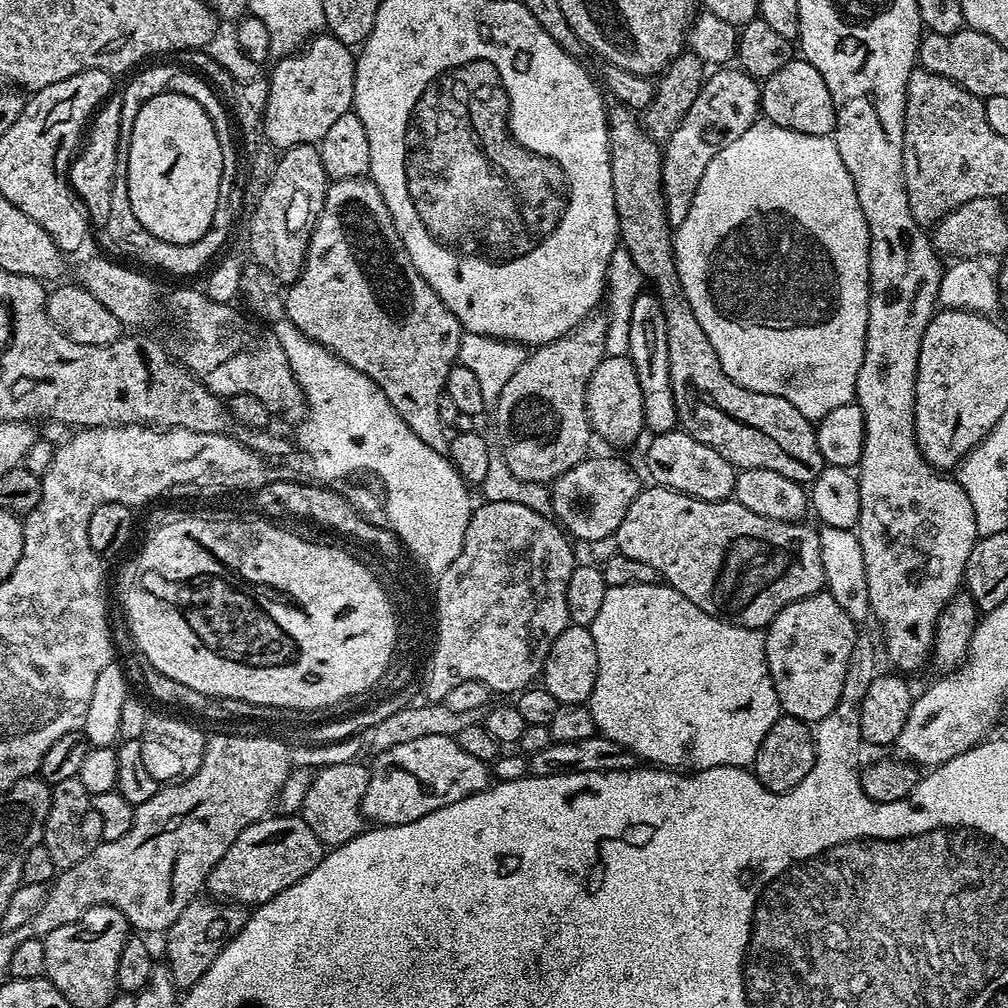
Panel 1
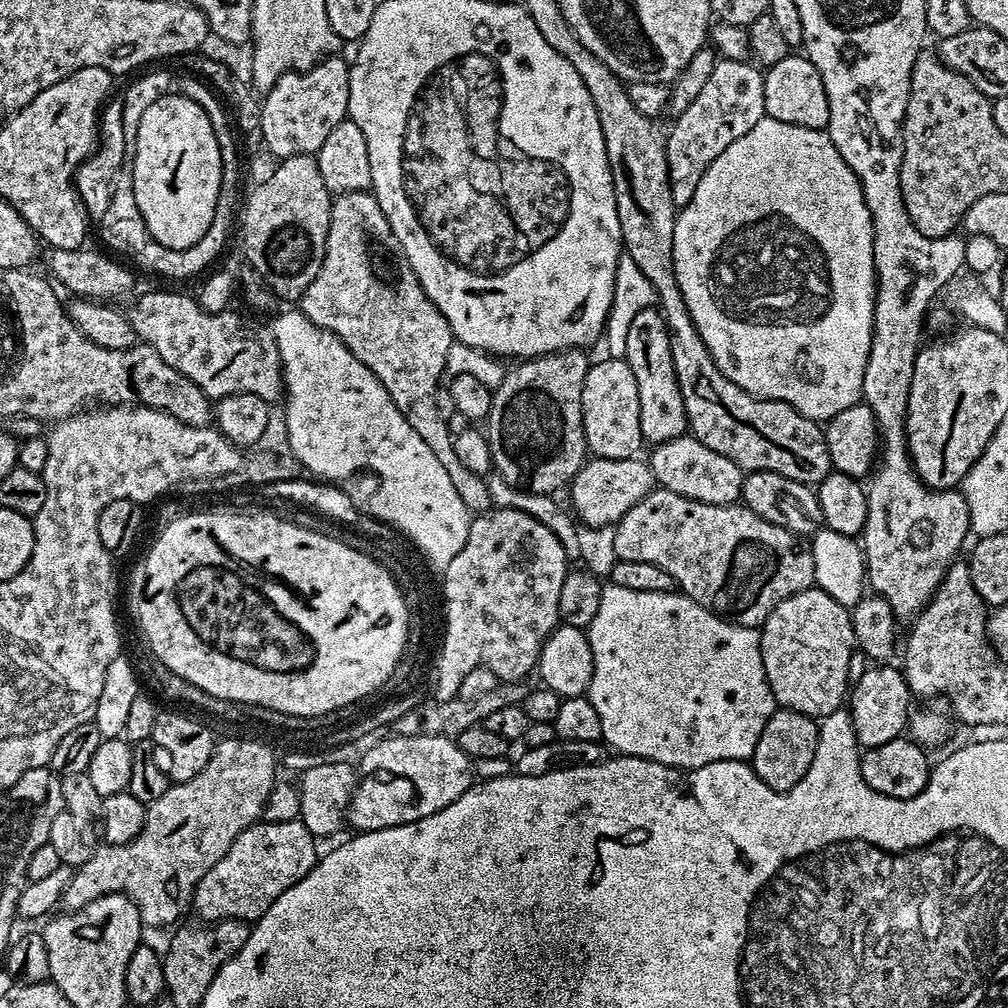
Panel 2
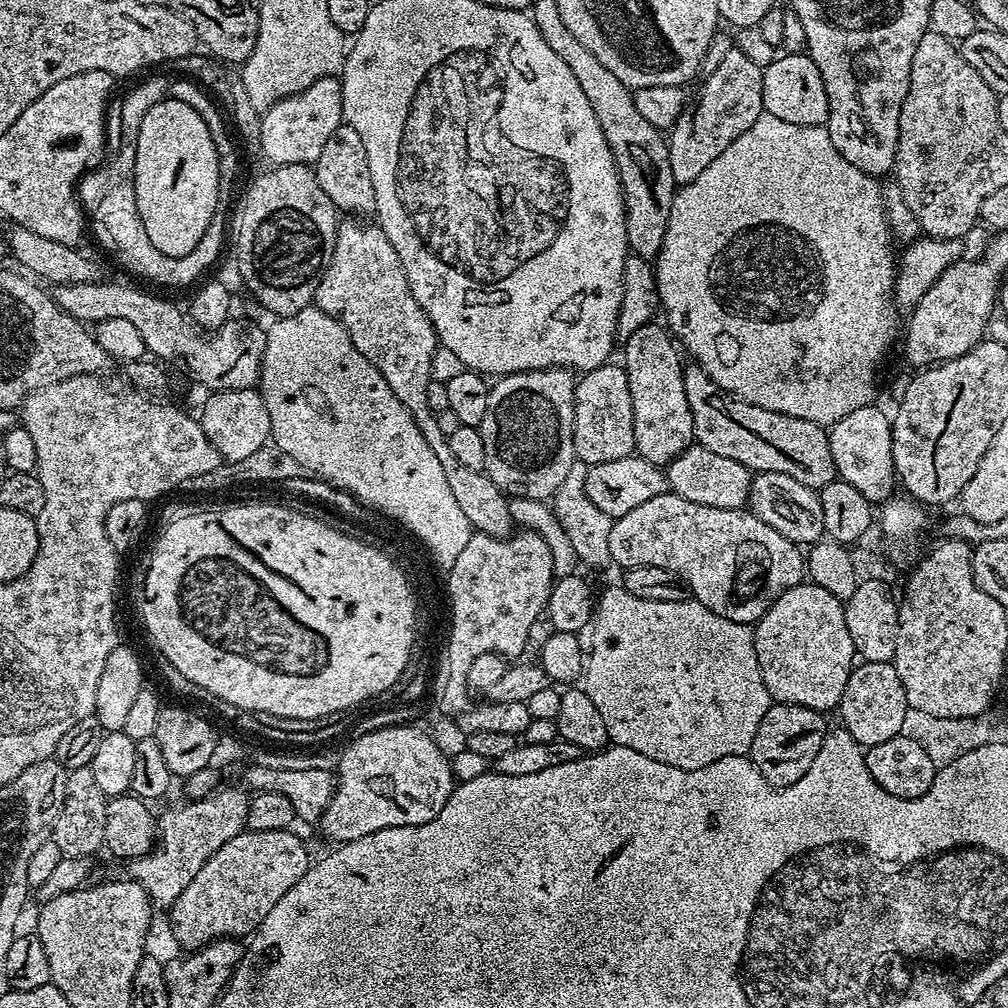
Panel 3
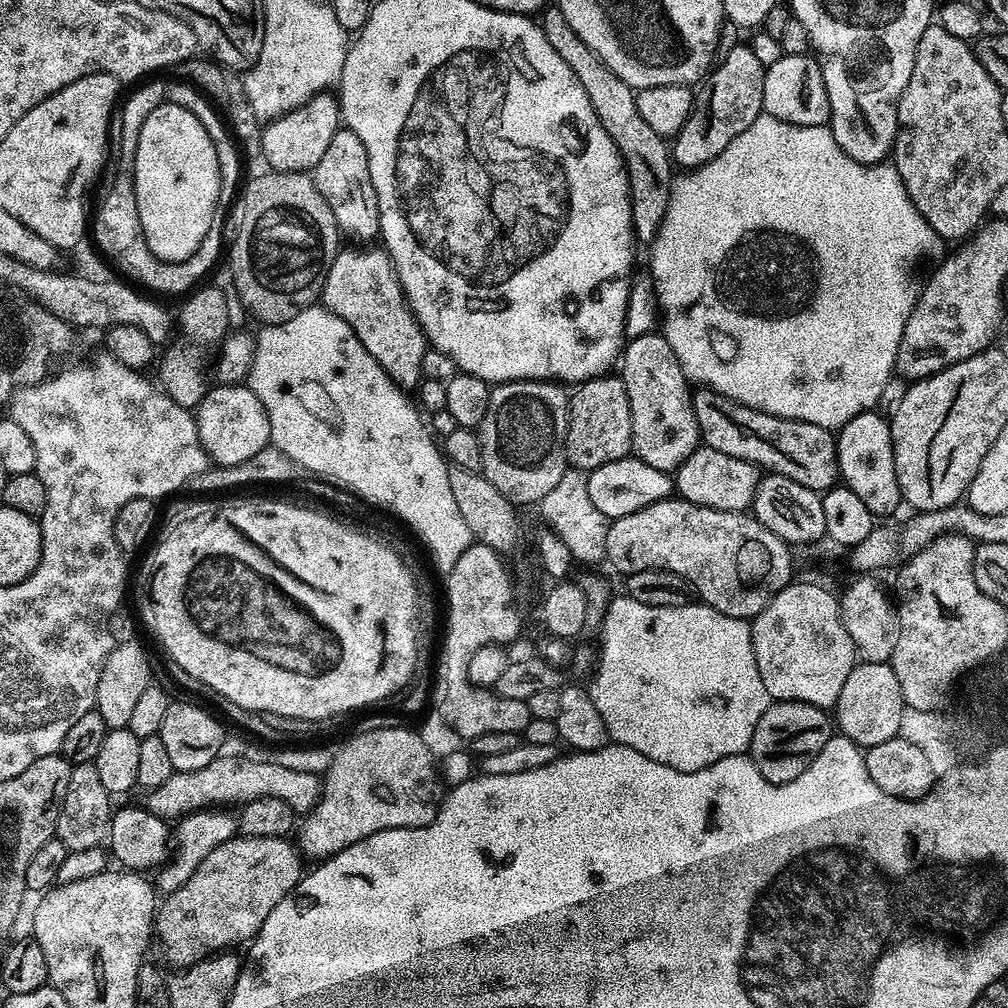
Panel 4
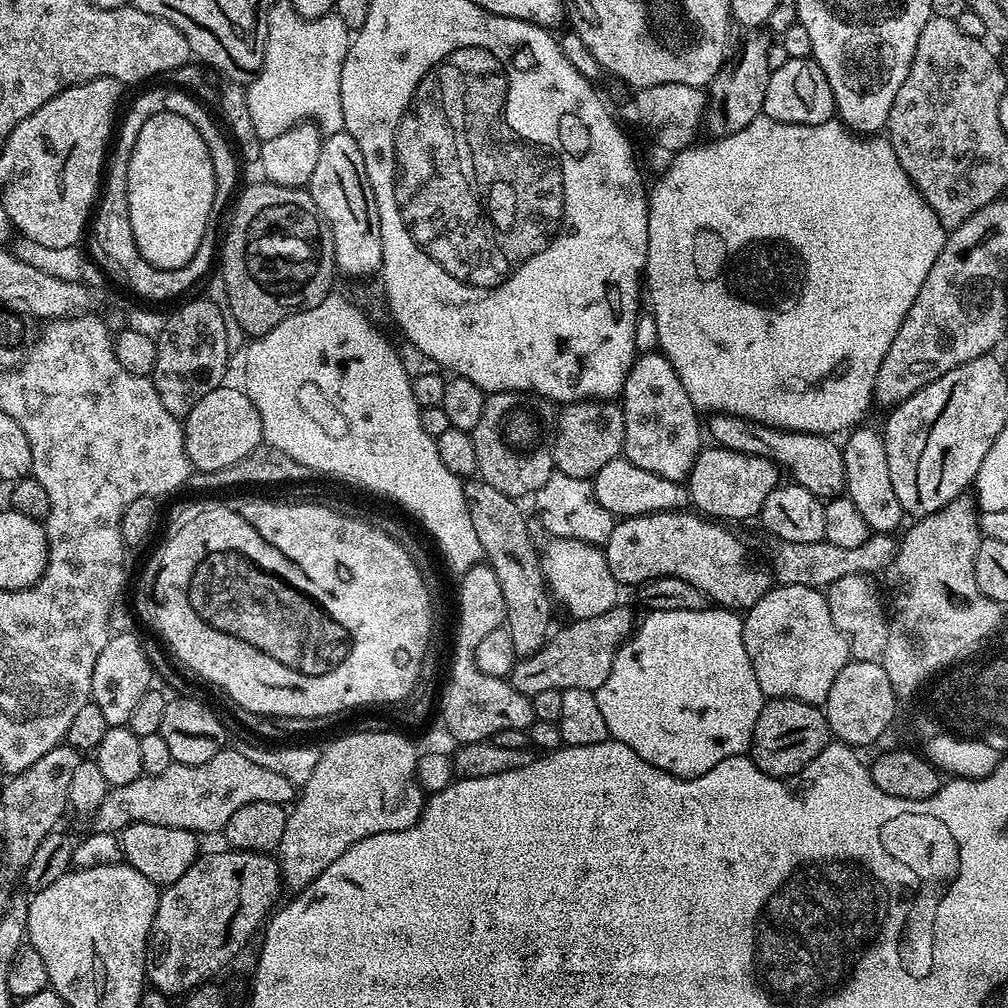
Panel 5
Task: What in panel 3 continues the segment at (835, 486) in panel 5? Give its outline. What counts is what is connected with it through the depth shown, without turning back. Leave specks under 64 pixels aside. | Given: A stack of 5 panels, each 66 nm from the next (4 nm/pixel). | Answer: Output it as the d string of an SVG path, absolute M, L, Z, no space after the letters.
M688 366L684 369L684 385L686 386L686 402L690 402L690 414L694 414L694 440L697 445L713 454L723 454L726 458L734 458L734 462L742 462L748 471L773 472L774 474L790 474L802 486L825 488L829 482L837 479L834 466L834 454L830 454L830 442L828 432L821 425L794 418L790 414L778 414L774 410L766 410L762 406L754 406L745 400L739 400L737 396L716 385L708 379L707 374L699 366Z

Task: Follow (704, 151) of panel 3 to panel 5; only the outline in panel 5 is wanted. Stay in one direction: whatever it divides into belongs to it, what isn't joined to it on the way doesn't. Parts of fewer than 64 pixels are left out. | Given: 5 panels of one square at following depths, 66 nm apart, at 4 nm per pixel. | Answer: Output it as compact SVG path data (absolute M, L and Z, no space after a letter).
M752 30L740 44L740 57L736 60L736 65L732 68L732 73L728 70L721 70L708 85L706 89L706 107L704 110L704 123L702 125L705 133L709 132L709 137L719 138L729 136L754 122L756 116L764 111L764 99L766 98L766 86L768 85L768 67L766 66L766 50L770 43L770 36L764 30Z

